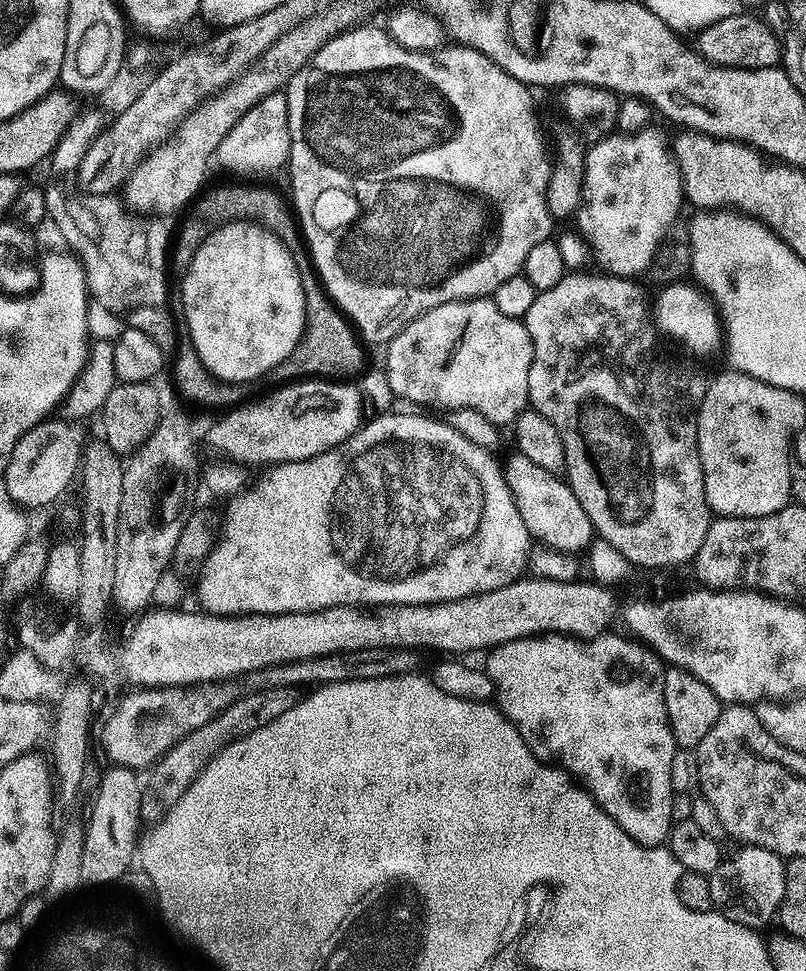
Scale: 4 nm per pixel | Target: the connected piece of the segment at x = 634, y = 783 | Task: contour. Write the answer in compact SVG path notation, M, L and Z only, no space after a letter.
M559 634L518 638L514 642L499 644L497 648L493 648L487 653L486 671L488 677L492 680L494 700L500 713L507 720L512 721L512 726L518 730L521 741L528 745L528 751L532 752L537 760L558 762L559 767L573 777L575 777L574 775L581 776L585 784L583 787L586 789L587 795L594 801L595 807L599 808L601 813L607 816L609 821L615 824L627 839L637 840L645 848L654 848L667 841L674 823L672 818L672 797L674 793L670 782L670 768L678 749L666 714L666 702L664 701L665 665L647 644L635 638L629 638L627 635L624 635L625 637L612 635L595 636L592 640L582 640Z

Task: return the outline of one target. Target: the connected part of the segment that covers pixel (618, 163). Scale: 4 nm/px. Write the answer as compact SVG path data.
M656 127L636 132L617 130L595 141L584 158L582 202L574 224L591 255L593 252L604 267L601 269L614 276L636 278L639 272L649 271L664 244L664 235L680 212L680 203L686 200L670 136L668 140L667 134Z

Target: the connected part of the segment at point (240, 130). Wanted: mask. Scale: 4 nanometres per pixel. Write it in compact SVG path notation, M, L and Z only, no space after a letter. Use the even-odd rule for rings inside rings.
M279 91L262 98L262 102L258 102L250 110L246 110L246 114L242 114L242 118L238 118L238 122L234 122L234 126L228 131L226 138L222 138L222 142L216 148L214 160L228 172L241 172L244 175L241 177L252 178L255 177L252 176L255 172L272 172L275 168L283 169L287 165L291 145L288 98L283 91Z

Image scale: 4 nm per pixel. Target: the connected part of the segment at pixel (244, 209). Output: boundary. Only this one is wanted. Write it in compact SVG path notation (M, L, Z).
M256 182L240 183L244 184L220 184L217 188L212 189L209 187L187 209L187 212L189 211L188 217L181 222L180 233L177 236L175 233L174 243L170 248L171 275L176 278L182 278L188 273L190 262L194 262L194 254L198 254L199 248L196 244L202 246L200 224L208 224L208 228L212 232L216 228L223 226L220 220L224 221L225 224L232 220L255 220L257 224L262 224L265 228L269 228L286 246L286 250L290 250L290 254L300 271L300 281L304 287L304 301L306 302L306 314L308 317L311 320L316 320L316 316L324 316L324 312L332 312L336 305L332 303L328 293L324 290L323 284L320 283L319 276L316 275L316 266L312 263L312 253L308 250L307 243L302 235L302 229L293 209L290 207L289 201L285 197L284 201L272 188L259 188L258 185L252 184Z

